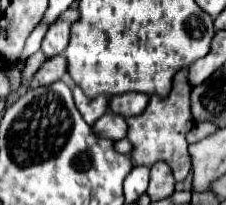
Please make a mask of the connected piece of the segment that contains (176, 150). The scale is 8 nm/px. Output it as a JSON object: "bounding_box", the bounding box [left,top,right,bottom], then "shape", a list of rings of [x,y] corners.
{"bounding_box":[127,68,193,180],"shape":[[[183,68],[177,72],[177,78],[173,82],[173,90],[167,98],[161,96],[151,96],[149,106],[145,108],[143,114],[129,118],[129,134],[127,138],[133,142],[133,166],[153,166],[155,162],[163,160],[171,166],[175,180],[185,180],[185,176],[191,172],[191,158],[187,152],[187,142],[185,134],[193,128],[193,116],[191,116],[191,84],[189,84],[189,70]]]}

